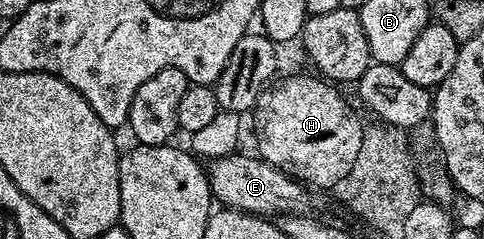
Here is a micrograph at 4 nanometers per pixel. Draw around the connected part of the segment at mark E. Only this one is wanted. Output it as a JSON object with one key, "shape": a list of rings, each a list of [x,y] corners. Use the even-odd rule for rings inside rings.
{"shape":[[[231,154],[221,156],[219,160],[209,161],[208,175],[210,178],[210,195],[219,205],[227,209],[244,212],[251,216],[273,218],[284,214],[297,216],[309,213],[310,196],[307,185],[297,181],[287,172],[274,168],[257,154],[238,156]]]}

